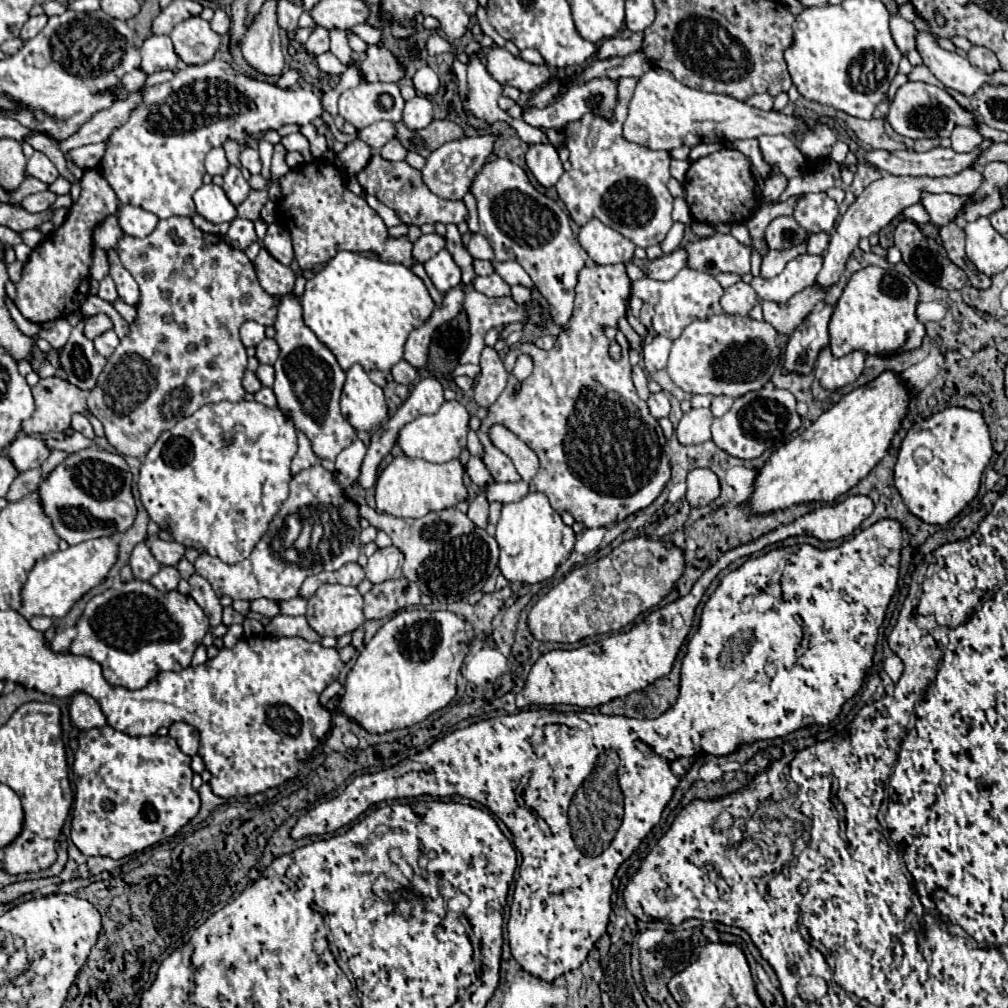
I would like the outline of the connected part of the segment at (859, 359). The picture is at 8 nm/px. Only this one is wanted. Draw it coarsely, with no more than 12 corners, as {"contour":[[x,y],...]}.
{"contour":[[822,349],[814,375],[828,391],[854,383],[864,369],[864,353],[836,359]]}

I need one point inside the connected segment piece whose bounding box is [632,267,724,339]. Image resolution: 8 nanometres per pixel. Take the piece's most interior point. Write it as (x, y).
(691, 293)

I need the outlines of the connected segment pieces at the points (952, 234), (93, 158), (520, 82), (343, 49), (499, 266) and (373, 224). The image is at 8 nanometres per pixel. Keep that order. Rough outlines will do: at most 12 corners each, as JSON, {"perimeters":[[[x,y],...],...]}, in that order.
{"perimeters":[[[952,221],[940,227],[942,245],[954,265],[966,271],[972,287],[984,289],[964,253],[964,229]],[[106,141],[78,147],[68,157],[82,169],[100,163]],[[502,47],[486,53],[486,69],[500,85],[532,93],[556,75]],[[330,31],[330,51],[346,67],[356,67],[360,79],[364,73],[352,59],[346,31]],[[494,263],[508,285],[524,285],[534,291],[530,275],[516,263]],[[314,159],[280,177],[276,221],[302,269],[338,251],[412,265],[342,171]]]}

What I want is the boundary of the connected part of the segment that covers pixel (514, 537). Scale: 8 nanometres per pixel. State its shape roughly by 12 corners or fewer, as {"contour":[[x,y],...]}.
{"contour":[[542,493],[502,509],[496,525],[508,581],[550,579],[574,531]]}

